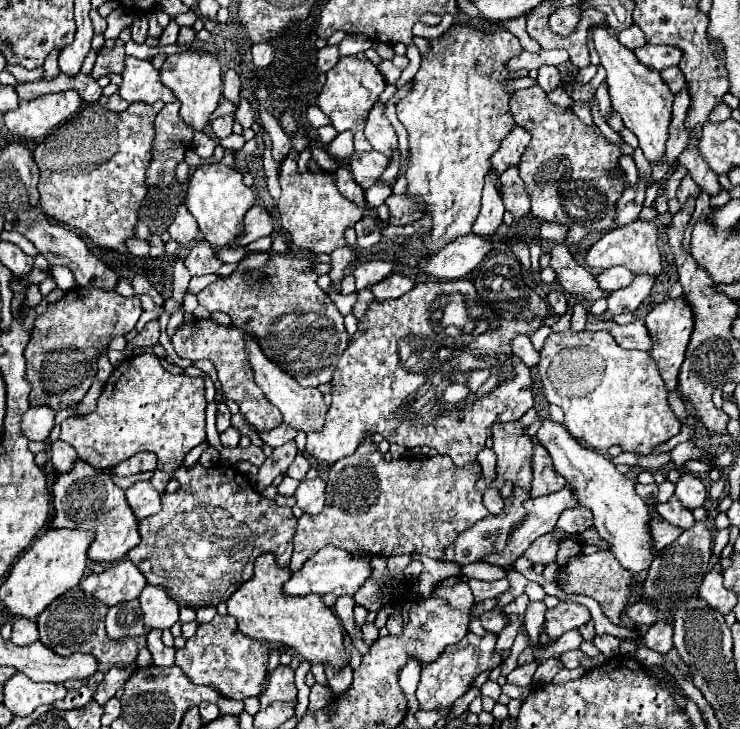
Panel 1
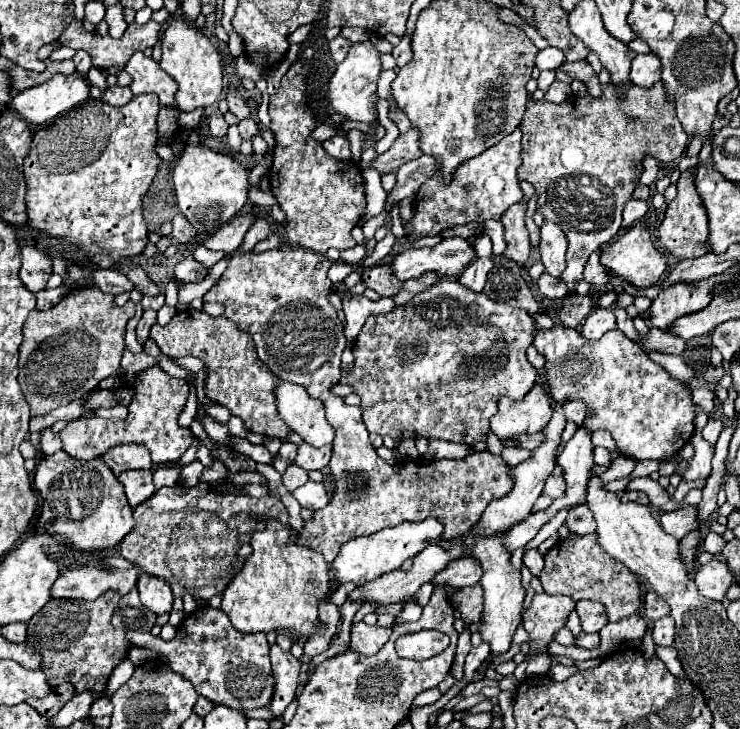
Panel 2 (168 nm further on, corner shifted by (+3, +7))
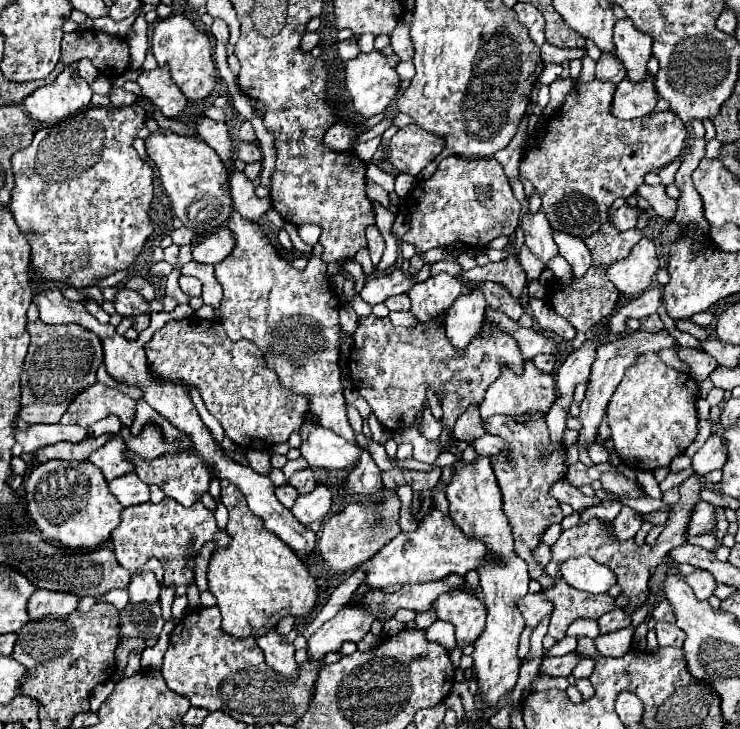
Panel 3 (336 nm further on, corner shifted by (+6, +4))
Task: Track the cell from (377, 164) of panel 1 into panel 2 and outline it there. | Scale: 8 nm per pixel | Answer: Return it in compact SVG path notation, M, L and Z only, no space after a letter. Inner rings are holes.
M411 126L405 134L399 134L399 138L393 142L393 146L377 156L377 160L371 164L377 172L385 174L385 172L393 172L399 170L399 166L403 166L409 160L415 160L423 156L421 146L419 146L419 130L415 126Z

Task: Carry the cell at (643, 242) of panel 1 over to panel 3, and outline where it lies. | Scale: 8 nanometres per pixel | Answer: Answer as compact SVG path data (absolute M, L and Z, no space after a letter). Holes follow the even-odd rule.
M642 237L642 241L638 241L638 245L630 251L630 257L614 261L614 265L606 269L606 275L620 293L640 295L652 285L658 265L656 245L648 237Z

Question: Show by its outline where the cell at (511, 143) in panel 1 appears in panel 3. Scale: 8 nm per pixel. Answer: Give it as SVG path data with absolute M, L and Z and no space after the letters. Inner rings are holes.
M450 155L442 159L436 173L412 189L406 205L410 231L402 241L412 243L418 253L438 245L446 247L454 241L486 247L490 239L512 235L520 217L520 203L512 193L502 165L494 157L468 161L458 155Z

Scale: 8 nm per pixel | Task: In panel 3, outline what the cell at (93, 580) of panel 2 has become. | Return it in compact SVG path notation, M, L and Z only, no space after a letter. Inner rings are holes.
M38 589L32 593L28 601L28 615L30 619L40 619L44 615L54 615L54 617L66 617L74 609L78 609L78 595L76 593L56 593L56 591L46 591Z

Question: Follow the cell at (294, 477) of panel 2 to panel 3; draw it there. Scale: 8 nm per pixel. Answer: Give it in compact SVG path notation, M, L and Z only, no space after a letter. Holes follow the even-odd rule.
M286 483L286 485L276 487L276 497L278 497L278 501L282 501L282 505L286 505L290 509L298 497L298 491L290 483Z

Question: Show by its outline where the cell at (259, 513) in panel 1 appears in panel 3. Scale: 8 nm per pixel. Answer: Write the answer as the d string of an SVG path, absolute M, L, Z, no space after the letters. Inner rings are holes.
M164 497L160 503L148 501L126 507L122 511L122 523L112 531L112 545L118 563L128 571L136 571L150 557L158 557L164 567L164 587L194 585L194 557L210 541L214 541L216 547L224 547L230 541L226 529L216 525L214 511L206 509L200 501L196 501L192 507L184 507L170 497Z

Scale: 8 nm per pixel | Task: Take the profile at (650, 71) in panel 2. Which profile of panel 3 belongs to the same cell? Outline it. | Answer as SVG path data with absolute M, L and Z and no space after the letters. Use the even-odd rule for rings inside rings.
M646 73L646 81L642 81L642 85L634 85L634 81L626 81L624 77L616 87L612 113L620 119L644 117L656 107L658 99L660 97L654 89L654 75Z

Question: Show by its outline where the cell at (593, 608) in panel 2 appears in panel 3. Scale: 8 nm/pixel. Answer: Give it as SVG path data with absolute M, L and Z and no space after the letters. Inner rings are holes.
M614 609L612 613L604 613L602 617L598 617L598 627L600 627L600 633L618 631L622 627L630 627L630 617L626 617L622 609Z

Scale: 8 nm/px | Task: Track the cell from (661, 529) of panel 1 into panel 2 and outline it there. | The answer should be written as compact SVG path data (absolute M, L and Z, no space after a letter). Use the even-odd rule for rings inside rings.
M697 506L679 508L673 512L663 512L661 516L661 528L667 534L673 534L677 540L687 536L693 530L699 530L701 522L697 520Z

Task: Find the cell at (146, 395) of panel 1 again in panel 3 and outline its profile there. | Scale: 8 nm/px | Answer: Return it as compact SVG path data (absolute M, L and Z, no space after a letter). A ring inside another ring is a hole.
M100 435L100 437L86 437L80 443L70 443L70 441L60 441L56 445L50 447L42 447L40 451L36 451L36 461L44 463L50 459L66 459L66 461L86 461L90 457L90 453L94 453L96 449L100 449L102 445L106 445L108 439L114 439L116 435Z

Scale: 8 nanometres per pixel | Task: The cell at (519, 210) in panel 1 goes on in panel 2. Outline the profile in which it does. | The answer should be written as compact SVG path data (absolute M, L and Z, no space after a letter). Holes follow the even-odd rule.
M521 182L521 190L523 190L523 200L517 204L517 206L511 206L501 222L503 222L503 228L505 228L505 242L507 242L507 250L503 252L503 256L507 260L513 260L515 264L519 266L525 266L527 258L529 258L529 252L531 252L531 244L529 244L529 234L527 234L527 228L525 228L525 210L527 210L527 200L533 196L533 186L529 182Z

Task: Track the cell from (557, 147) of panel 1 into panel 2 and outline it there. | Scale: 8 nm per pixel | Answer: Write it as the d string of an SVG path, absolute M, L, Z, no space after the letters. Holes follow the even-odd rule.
M609 82L601 86L603 94L599 98L593 98L591 94L577 96L573 94L563 104L551 104L545 100L533 102L529 98L527 112L521 124L523 130L523 150L521 150L521 166L519 166L519 180L527 180L535 186L539 194L539 212L547 218L557 222L569 240L567 248L567 268L561 274L561 280L569 286L569 290L575 290L575 282L583 280L581 270L585 266L585 254L589 250L597 250L601 244L607 244L621 228L621 212L623 204L631 198L631 192L635 190L635 182L639 180L639 174L643 170L643 158L649 154L661 164L671 164L673 160L681 158L687 150L689 136L683 130L681 122L675 116L673 104L665 100L663 86L657 82L657 86L645 90L639 86L623 84L623 96L617 94L617 88Z

